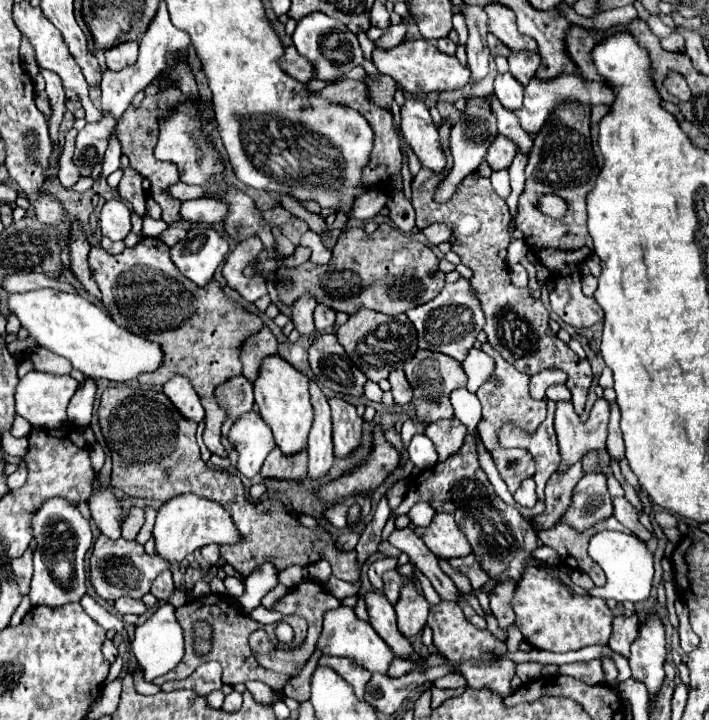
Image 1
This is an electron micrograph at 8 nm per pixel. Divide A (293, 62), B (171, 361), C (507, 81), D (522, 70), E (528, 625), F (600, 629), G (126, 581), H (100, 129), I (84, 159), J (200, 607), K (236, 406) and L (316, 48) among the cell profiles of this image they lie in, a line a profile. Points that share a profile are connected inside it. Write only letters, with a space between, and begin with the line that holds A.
A
B
C
D
E F
G
H I
J
K
L

